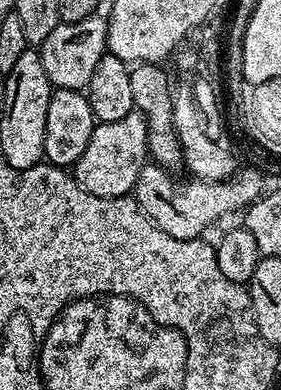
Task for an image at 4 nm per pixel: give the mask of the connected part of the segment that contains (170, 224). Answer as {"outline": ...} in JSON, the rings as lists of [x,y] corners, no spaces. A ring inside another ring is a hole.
{"outline":[[[148,163],[141,167],[141,175],[137,175],[137,183],[133,196],[141,211],[161,231],[173,235],[173,239],[194,241],[202,238],[203,233],[214,221],[227,217],[230,213],[246,210],[247,206],[258,201],[265,192],[263,177],[255,169],[243,169],[231,174],[226,181],[201,181],[186,179],[174,181],[172,170],[164,169],[162,165]]]}

